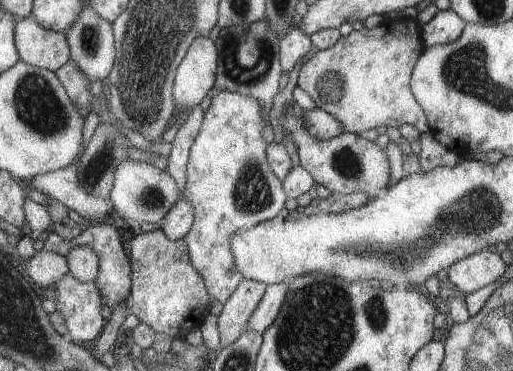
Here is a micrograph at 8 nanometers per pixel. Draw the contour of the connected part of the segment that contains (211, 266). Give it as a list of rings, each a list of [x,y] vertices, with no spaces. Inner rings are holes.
[[[221,90],[213,96],[211,104],[204,112],[197,137],[188,151],[185,190],[181,195],[193,204],[194,218],[189,233],[182,240],[187,244],[191,266],[203,278],[210,299],[222,304],[232,297],[243,281],[233,264],[229,236],[241,230],[249,230],[257,222],[274,218],[283,209],[285,202],[283,183],[273,174],[267,160],[267,147],[265,140],[261,138],[263,126],[265,120],[261,118],[261,106],[257,100]]]

